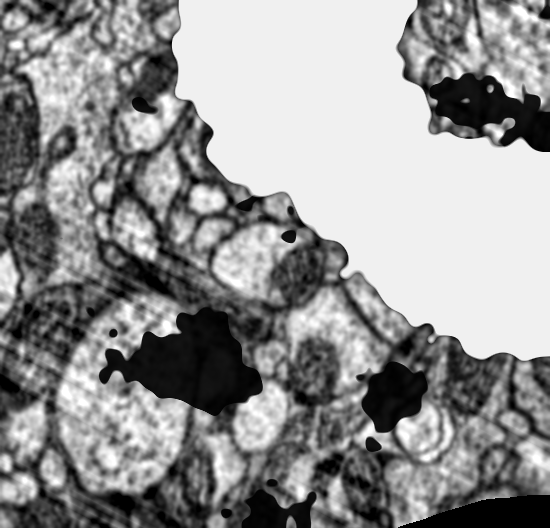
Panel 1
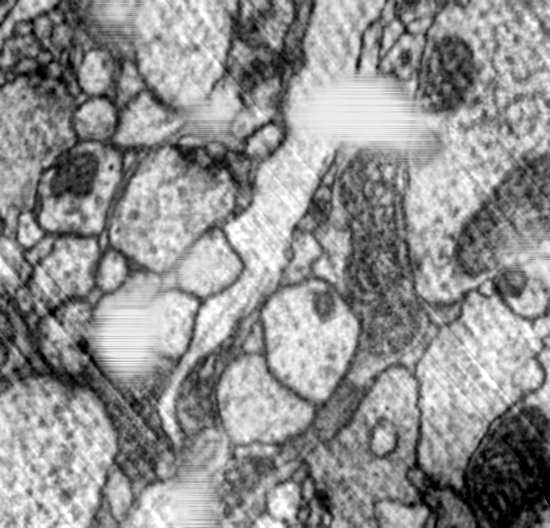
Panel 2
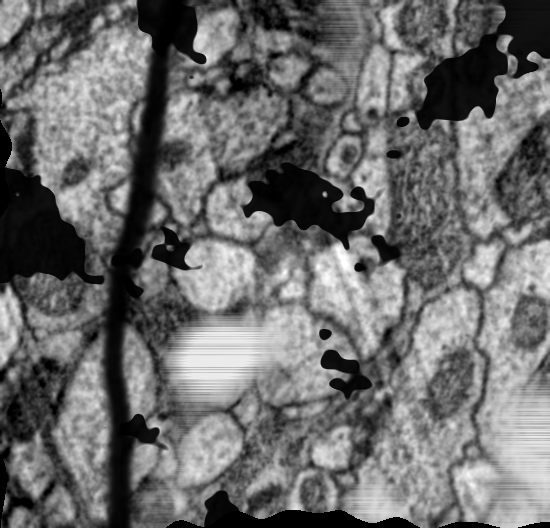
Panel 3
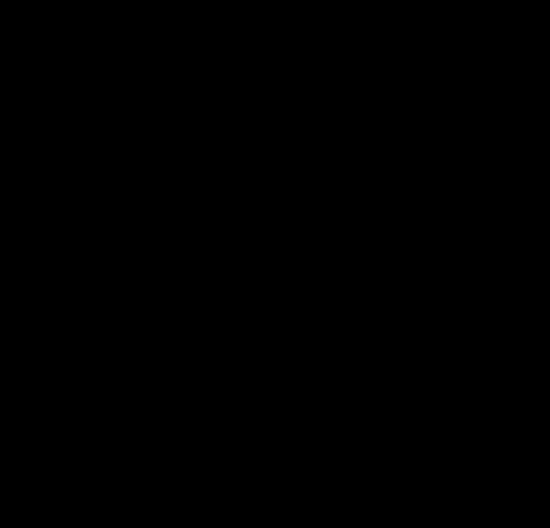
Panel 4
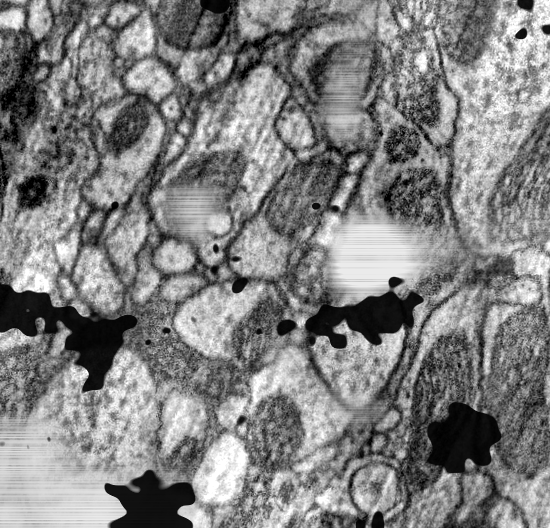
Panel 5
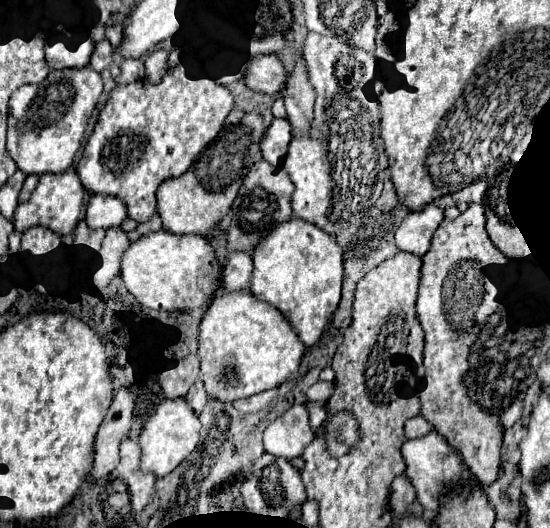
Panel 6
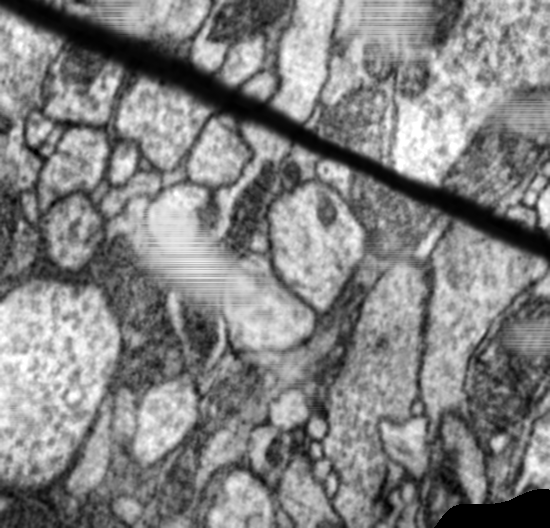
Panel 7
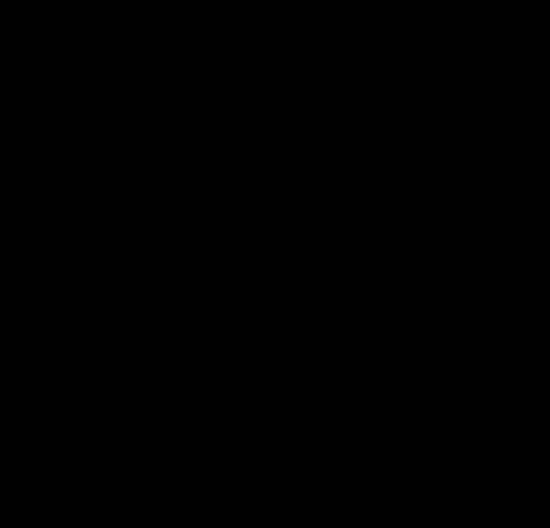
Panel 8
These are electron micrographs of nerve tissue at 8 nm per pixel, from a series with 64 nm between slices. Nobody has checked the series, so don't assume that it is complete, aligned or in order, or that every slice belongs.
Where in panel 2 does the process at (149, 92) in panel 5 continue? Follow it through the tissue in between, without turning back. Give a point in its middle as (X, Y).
(95, 120)

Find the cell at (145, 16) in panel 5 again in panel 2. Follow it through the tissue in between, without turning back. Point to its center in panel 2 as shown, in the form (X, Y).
(99, 71)

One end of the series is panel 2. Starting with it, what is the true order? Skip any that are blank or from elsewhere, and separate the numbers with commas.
2, 7, 3, 6, 1, 5

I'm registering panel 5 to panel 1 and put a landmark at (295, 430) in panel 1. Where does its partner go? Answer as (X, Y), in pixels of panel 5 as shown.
(256, 488)

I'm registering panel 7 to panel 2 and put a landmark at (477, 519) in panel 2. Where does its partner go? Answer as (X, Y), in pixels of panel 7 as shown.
(476, 426)

